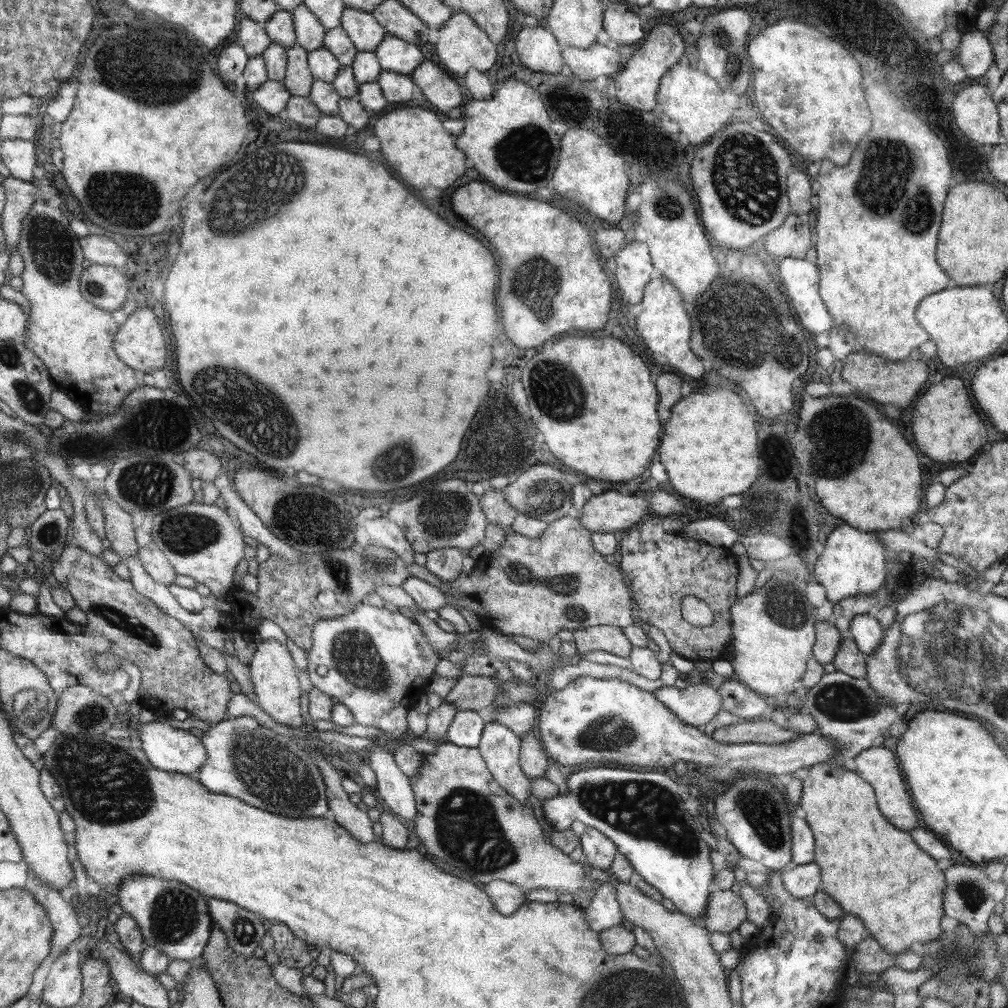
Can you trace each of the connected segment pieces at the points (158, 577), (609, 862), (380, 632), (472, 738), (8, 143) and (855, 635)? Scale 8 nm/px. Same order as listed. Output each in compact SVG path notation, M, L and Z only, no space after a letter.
M151 543L146 548L139 548L139 557L142 568L155 582L168 588L175 584L177 573L158 546Z
M588 827L588 830L585 830L583 844L590 870L608 871L613 866L618 849L610 837L602 834L598 829Z
M358 604L350 615L320 620L313 630L313 648L308 652L308 674L312 686L324 692L326 696L338 698L353 713L355 723L372 726L384 731L386 741L401 738L400 734L408 730L408 708L404 708L402 700L412 700L416 692L426 688L426 682L436 668L438 658L434 656L428 636L420 630L414 618L406 618L406 612L390 612L390 610Z
M459 711L446 733L445 741L459 747L477 748L485 724L477 711Z
M4 140L2 143L2 157L5 165L11 171L11 177L25 182L35 182L34 170L38 167L38 151L36 142L21 140Z
M866 614L857 615L850 624L849 636L857 643L857 648L869 656L880 646L885 630L880 627L877 618Z

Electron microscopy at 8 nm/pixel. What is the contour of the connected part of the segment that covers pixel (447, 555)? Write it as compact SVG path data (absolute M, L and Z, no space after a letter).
M459 548L430 550L425 566L443 582L457 580L462 573L462 551Z

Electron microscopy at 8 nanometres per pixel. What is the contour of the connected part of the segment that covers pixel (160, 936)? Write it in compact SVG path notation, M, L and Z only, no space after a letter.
M126 876L119 890L120 907L141 927L146 946L154 947L171 960L200 958L213 932L208 899L196 889L176 880L156 876Z

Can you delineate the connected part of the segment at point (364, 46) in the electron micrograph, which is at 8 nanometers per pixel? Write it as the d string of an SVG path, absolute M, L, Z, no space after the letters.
M347 6L342 14L341 26L358 51L376 52L388 32L373 16L373 13L362 12Z

